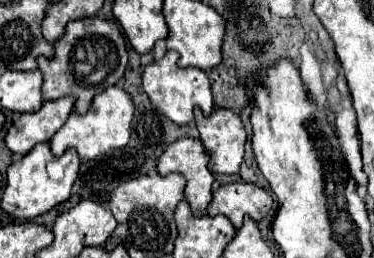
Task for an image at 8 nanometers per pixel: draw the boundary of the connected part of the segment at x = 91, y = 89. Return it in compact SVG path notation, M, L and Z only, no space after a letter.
M97 16L73 20L67 24L65 34L53 44L53 58L39 58L39 70L43 74L43 100L57 100L61 96L75 96L75 112L87 112L93 96L105 90L109 84L117 84L127 68L125 38L115 22L101 20Z

